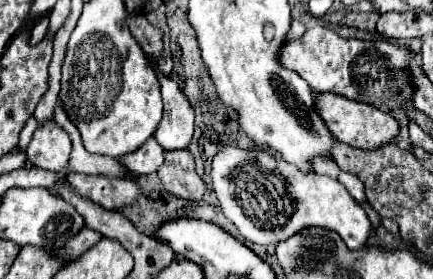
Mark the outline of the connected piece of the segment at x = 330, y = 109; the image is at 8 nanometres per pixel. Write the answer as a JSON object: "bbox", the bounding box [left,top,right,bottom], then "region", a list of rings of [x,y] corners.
{"bbox":[315,94,399,150],"region":[[[317,94],[315,96],[315,110],[319,116],[323,116],[323,122],[325,122],[325,126],[329,126],[329,132],[337,140],[341,140],[353,148],[375,150],[383,144],[393,142],[395,136],[399,134],[399,124],[391,114],[387,114],[375,106],[367,106],[363,102],[347,100],[339,94]]]}

